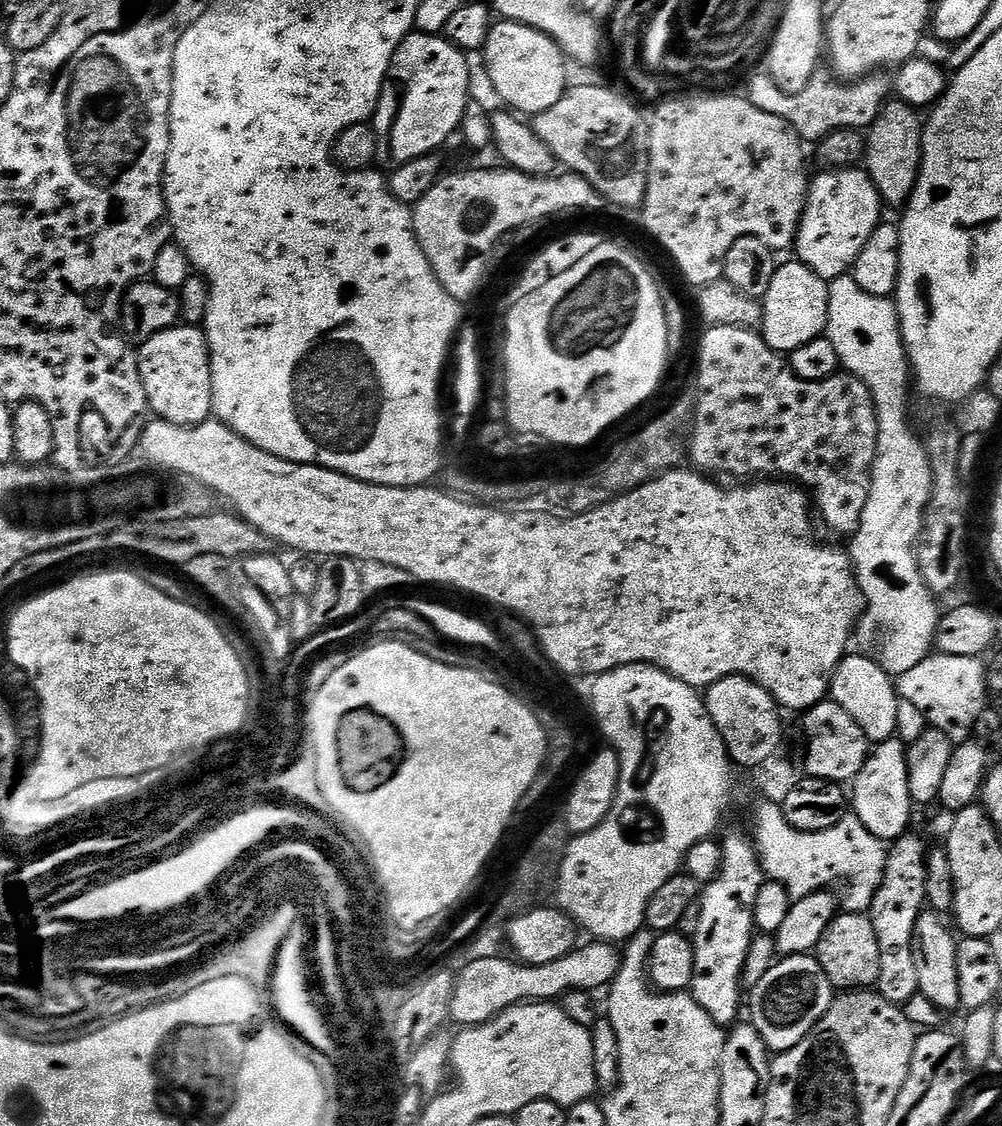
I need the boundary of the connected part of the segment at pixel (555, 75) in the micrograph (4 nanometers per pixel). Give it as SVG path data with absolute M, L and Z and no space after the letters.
M515 22L497 23L488 36L488 43L482 49L483 56L493 90L500 95L500 100L504 103L501 105L507 106L513 113L535 118L538 113L550 110L550 106L554 106L554 102L558 102L558 98L562 98L562 94L570 87L568 68L564 65L566 63L564 49L551 36L539 32L537 28Z

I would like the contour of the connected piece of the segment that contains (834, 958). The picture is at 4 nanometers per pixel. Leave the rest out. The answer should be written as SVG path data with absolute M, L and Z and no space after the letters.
M840 912L819 939L814 954L835 991L859 991L875 987L881 970L878 936L867 913Z

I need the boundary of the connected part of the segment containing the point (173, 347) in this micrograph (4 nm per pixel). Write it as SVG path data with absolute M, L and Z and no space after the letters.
M200 326L167 328L139 345L142 386L153 417L192 428L212 416L212 375L208 338Z

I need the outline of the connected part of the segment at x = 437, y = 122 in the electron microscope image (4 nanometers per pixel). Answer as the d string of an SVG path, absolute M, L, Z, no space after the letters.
M419 30L413 31L407 36L406 39L400 43L398 50L394 54L392 64L388 68L388 73L384 79L384 85L380 91L380 100L376 104L376 115L374 117L374 127L376 130L376 164L379 167L384 167L385 170L391 170L402 166L406 162L410 162L414 158L422 158L423 156L433 155L444 143L447 142L451 136L455 137L460 130L460 124L464 120L464 115L468 109L470 103L470 97L468 97L468 91L472 88L472 72L468 69L469 57L465 55L461 49L457 48L451 40L445 38L440 34L433 34L431 32L421 32Z

